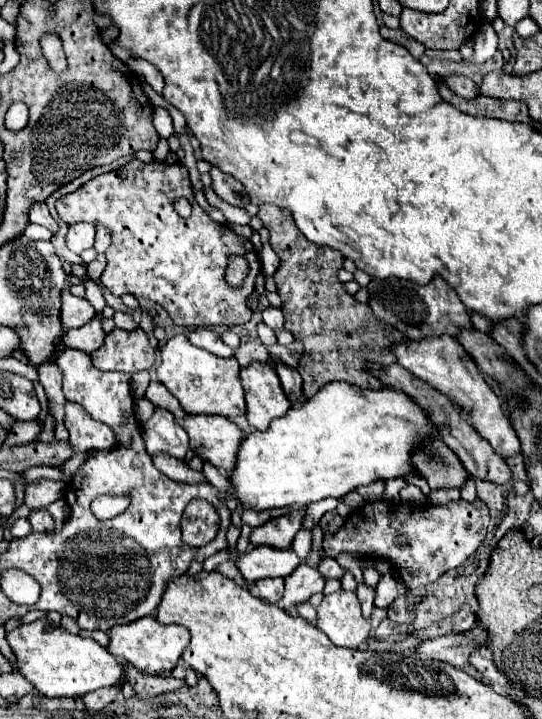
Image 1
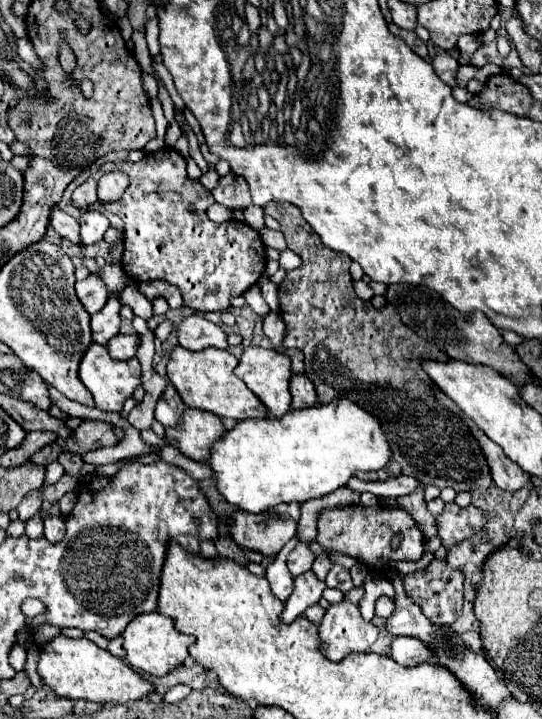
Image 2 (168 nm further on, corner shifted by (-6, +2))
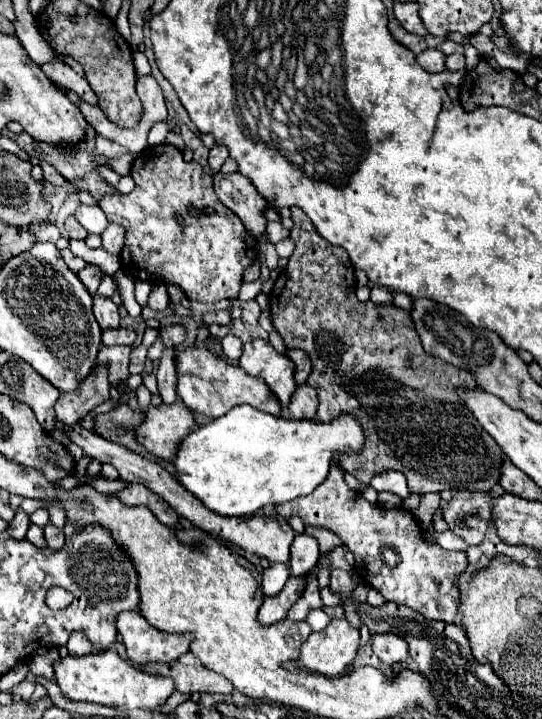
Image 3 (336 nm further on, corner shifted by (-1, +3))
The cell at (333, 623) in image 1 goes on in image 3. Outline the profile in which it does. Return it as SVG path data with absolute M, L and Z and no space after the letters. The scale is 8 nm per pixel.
M347 618L331 620L323 632L311 632L305 644L301 646L299 664L285 664L287 670L295 672L301 668L309 668L313 672L321 672L325 676L337 676L347 670L347 666L357 656L361 644L361 634L355 630Z

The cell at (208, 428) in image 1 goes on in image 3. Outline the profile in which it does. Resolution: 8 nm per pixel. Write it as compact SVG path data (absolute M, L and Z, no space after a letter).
M177 400L167 406L149 406L145 422L137 428L137 440L151 454L163 460L175 460L175 452L185 436L189 436L199 424L193 418L193 412Z

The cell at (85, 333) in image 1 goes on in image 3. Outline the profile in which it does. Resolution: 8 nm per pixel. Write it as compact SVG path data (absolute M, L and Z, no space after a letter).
M95 296L93 298L93 314L95 314L101 330L119 328L119 310L117 310L117 304L111 298Z

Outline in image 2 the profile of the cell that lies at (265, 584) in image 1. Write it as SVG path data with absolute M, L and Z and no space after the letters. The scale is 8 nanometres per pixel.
M297 536L293 537L274 557L274 561L266 567L266 579L272 587L272 593L280 599L286 601L292 593L292 575L288 573L287 556L299 542Z

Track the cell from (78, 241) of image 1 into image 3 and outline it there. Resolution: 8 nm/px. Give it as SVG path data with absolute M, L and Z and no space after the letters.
M95 204L95 206L79 206L75 210L75 218L79 220L79 224L89 232L89 234L101 234L107 228L107 218L103 214L103 210Z

